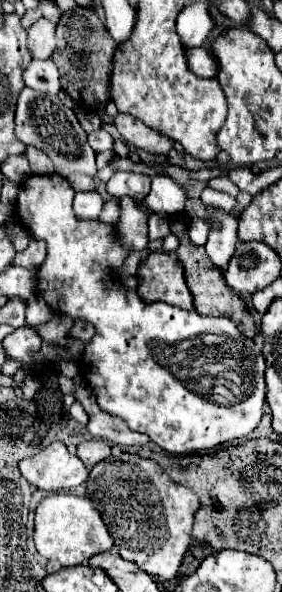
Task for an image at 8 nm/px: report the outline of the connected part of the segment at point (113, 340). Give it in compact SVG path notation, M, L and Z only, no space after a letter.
M31 175L31 177L27 177L21 183L19 197L17 197L17 215L19 215L21 223L29 229L29 233L33 237L43 239L47 243L47 257L45 257L43 265L37 271L37 279L39 279L37 289L39 289L41 297L47 301L49 307L55 309L56 299L58 310L61 313L65 313L65 315L69 315L73 319L77 319L77 315L79 315L79 319L89 321L89 323L95 325L93 341L87 343L85 353L83 353L83 357L79 361L79 369L81 369L83 377L89 381L91 389L97 393L99 407L105 409L111 415L121 417L129 425L131 431L147 435L161 449L165 449L167 453L175 453L175 455L195 453L197 449L211 449L211 447L215 447L219 443L249 435L259 425L261 415L263 415L263 405L265 405L265 379L263 379L265 359L263 359L263 355L261 353L259 355L253 353L253 349L247 343L247 339L241 339L241 333L239 333L239 327L235 325L235 321L231 321L227 317L203 317L195 309L185 311L185 309L179 309L175 305L167 305L163 301L155 301L155 303L141 301L141 297L135 293L135 289L138 286L137 277L130 276L123 270L123 259L127 257L127 251L123 251L121 245L111 237L113 225L105 225L101 221L81 221L81 219L77 219L75 213L73 213L71 201L73 201L73 187L61 175Z

